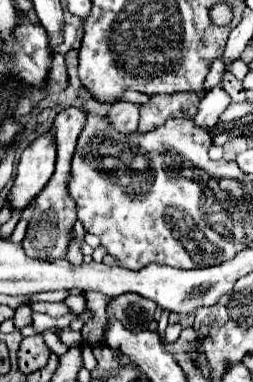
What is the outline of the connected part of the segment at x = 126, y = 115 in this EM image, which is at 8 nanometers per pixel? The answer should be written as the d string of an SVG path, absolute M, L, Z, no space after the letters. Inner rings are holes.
M116 102L106 116L114 128L118 128L118 132L136 132L140 120L140 104Z

